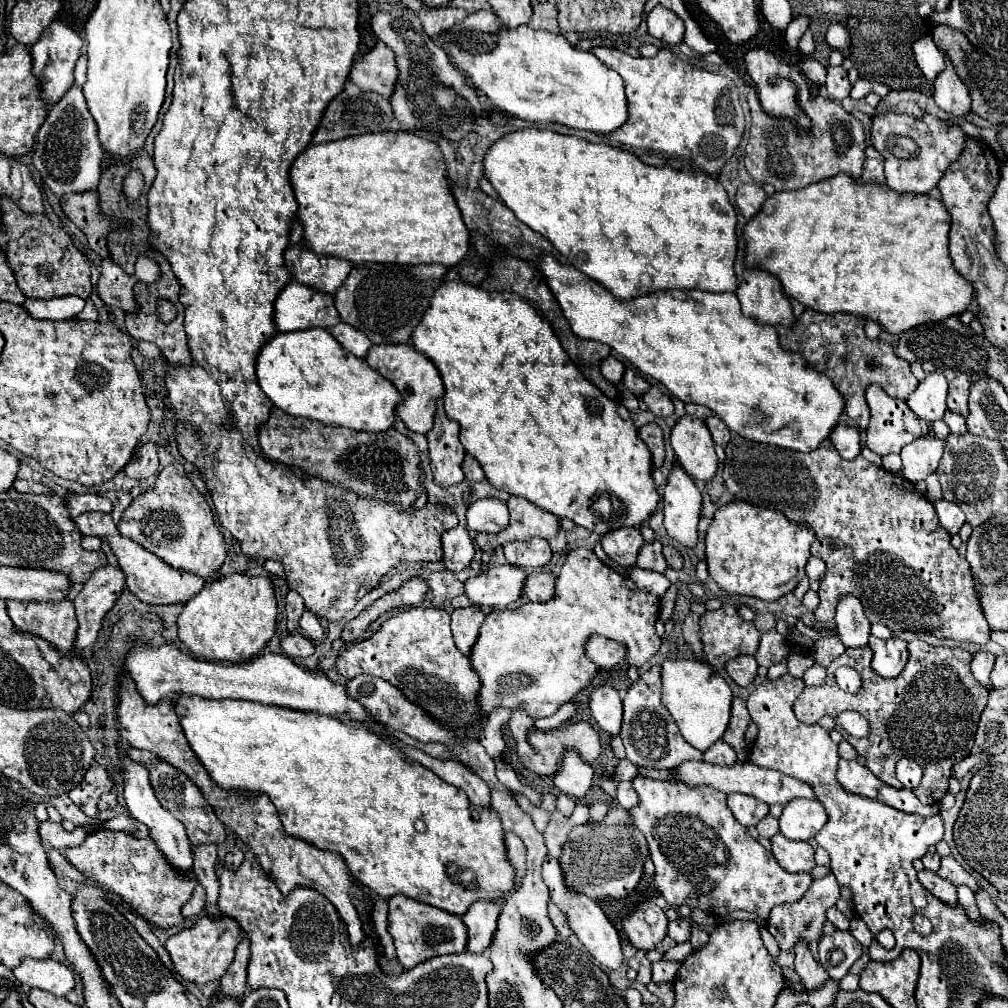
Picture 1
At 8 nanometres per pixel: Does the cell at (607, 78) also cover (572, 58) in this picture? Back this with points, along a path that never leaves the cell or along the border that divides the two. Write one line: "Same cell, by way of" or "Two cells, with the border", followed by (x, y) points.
Same cell, by way of (590, 75)

